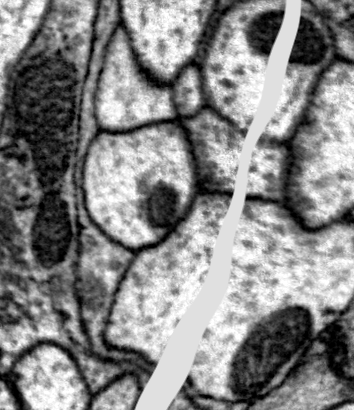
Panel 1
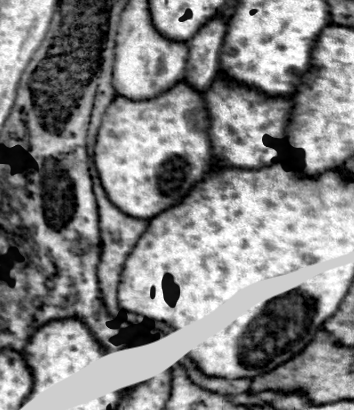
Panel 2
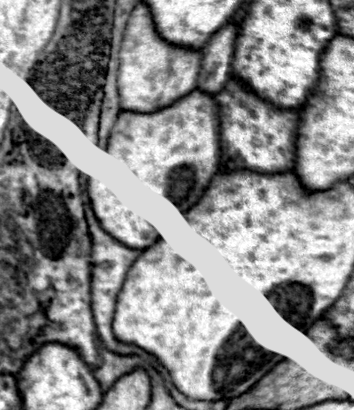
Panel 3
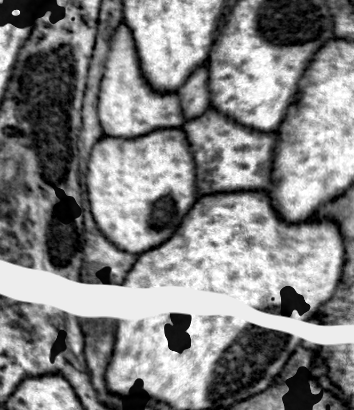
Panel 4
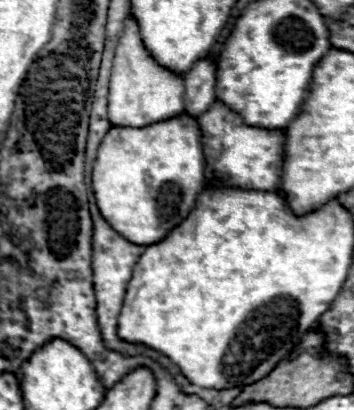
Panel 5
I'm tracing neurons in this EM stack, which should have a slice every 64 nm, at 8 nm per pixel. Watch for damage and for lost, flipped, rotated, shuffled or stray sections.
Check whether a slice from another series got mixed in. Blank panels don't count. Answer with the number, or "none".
none

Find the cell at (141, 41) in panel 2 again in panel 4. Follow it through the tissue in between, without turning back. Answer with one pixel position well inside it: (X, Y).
(127, 108)

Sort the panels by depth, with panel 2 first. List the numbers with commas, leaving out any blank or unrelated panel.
2, 3, 5, 1, 4

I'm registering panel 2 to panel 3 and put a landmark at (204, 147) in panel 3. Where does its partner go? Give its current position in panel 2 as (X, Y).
(189, 150)

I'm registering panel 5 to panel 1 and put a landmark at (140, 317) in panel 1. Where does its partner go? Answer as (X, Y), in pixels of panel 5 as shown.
(149, 320)

